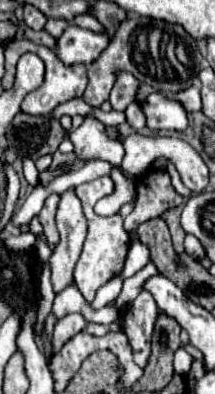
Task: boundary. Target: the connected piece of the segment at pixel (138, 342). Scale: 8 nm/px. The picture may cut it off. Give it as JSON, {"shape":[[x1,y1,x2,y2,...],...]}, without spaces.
{"shape":[[142,290,134,304,124,310,124,334,130,340,134,350,134,362,144,368,151,354,151,338,156,318,159,315,158,306,146,290]]}

